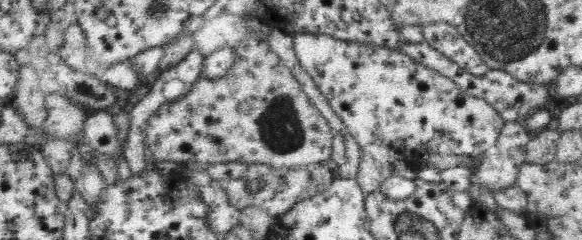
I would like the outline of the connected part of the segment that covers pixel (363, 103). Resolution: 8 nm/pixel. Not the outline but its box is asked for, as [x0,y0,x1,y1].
[291,32,506,195]

